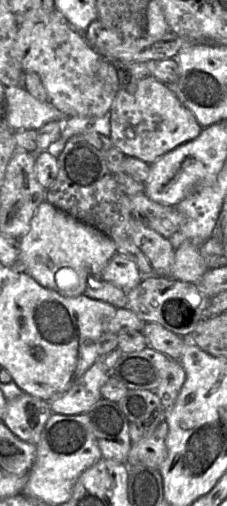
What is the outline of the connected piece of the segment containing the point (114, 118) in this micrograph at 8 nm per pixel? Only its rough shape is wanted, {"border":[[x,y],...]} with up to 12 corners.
{"border":[[169,85],[121,87],[110,140],[153,164],[203,127]]}

